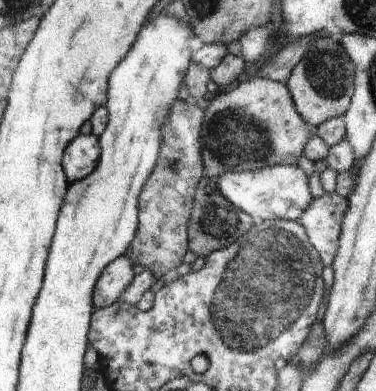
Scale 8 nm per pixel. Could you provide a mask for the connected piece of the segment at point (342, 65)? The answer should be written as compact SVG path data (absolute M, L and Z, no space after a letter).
M328 37L312 39L302 60L292 69L286 86L298 114L312 128L332 117L341 117L347 110L354 90L354 71L344 47Z

